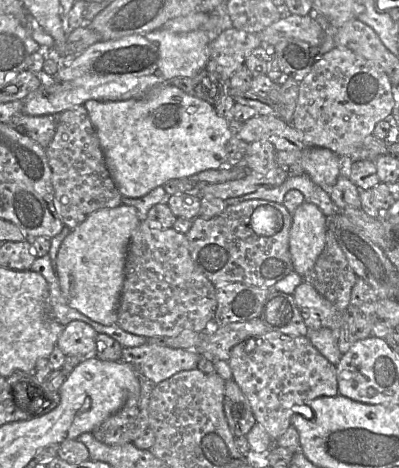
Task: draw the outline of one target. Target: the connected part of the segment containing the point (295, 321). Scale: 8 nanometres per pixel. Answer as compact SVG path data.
M270 291L258 317L269 331L307 336L308 328L292 294Z

